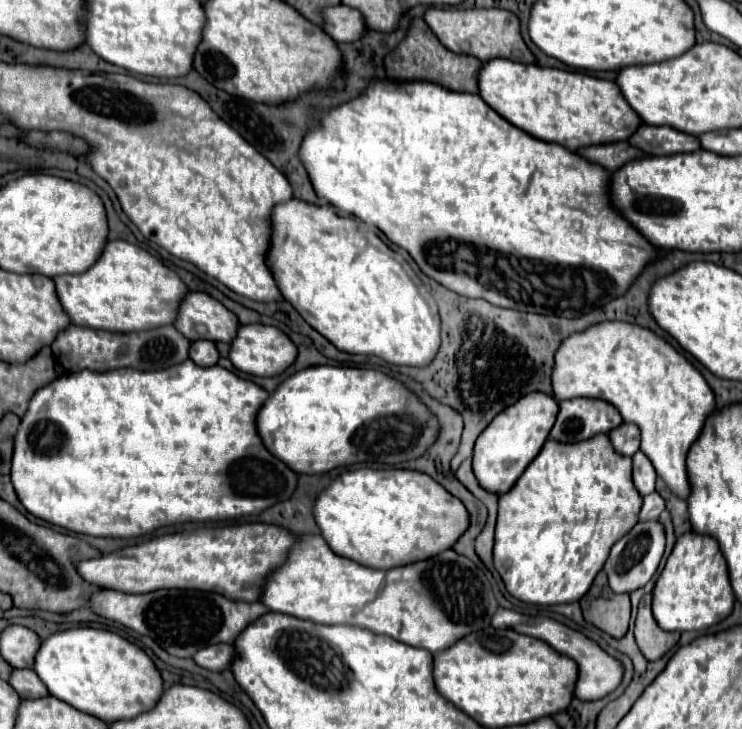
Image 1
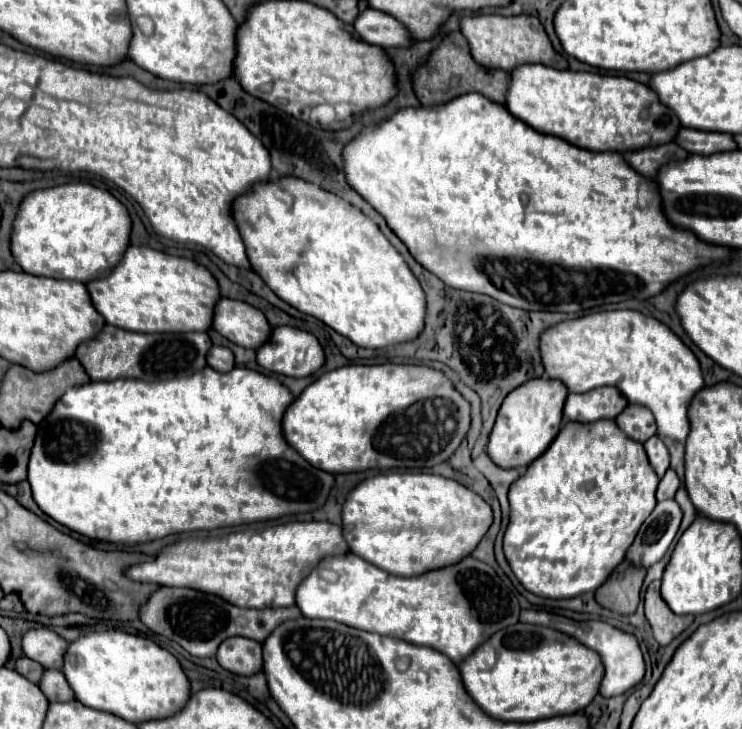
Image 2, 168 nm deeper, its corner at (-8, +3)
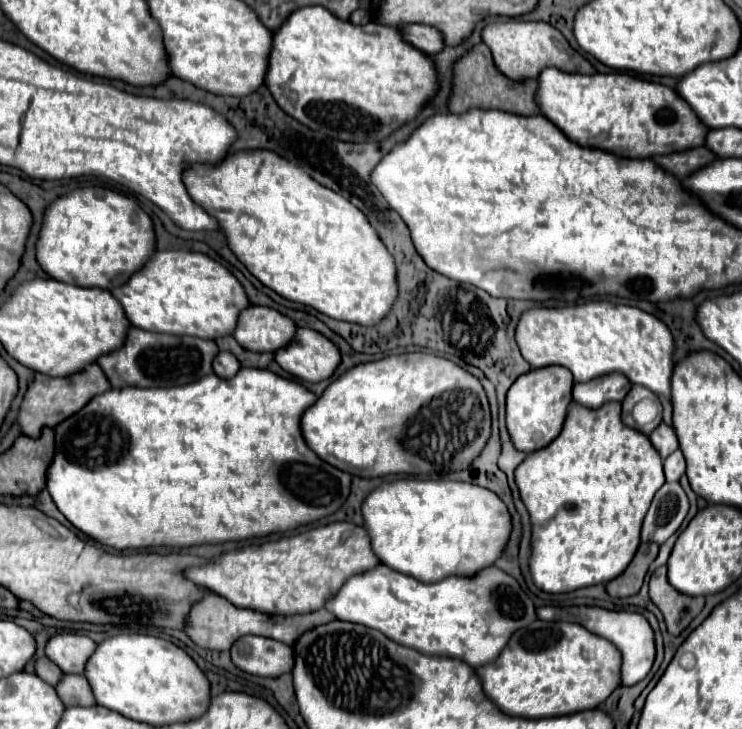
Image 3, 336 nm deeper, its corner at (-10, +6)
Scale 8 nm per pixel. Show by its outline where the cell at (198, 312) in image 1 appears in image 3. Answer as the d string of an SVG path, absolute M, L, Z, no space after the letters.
M250 305L240 313L234 337L248 351L276 353L278 349L290 345L294 333L296 323L290 317L270 307Z

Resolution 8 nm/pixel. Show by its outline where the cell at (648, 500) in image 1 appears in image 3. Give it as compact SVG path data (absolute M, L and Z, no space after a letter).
M676 449L670 457L664 459L664 475L666 481L678 481L684 475L686 463L684 463L684 455L680 449Z

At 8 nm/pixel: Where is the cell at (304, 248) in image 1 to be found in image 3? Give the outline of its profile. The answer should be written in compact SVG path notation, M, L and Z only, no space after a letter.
M268 149L230 153L214 169L202 169L202 165L190 169L186 173L186 189L218 221L218 229L226 235L228 247L246 269L284 299L310 305L332 319L358 325L376 325L390 311L398 295L396 265L364 213L280 155Z

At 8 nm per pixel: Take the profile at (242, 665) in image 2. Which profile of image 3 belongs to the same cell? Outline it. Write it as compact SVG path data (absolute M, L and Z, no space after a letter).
M246 635L230 649L232 661L252 675L280 677L294 667L294 649L268 637Z

